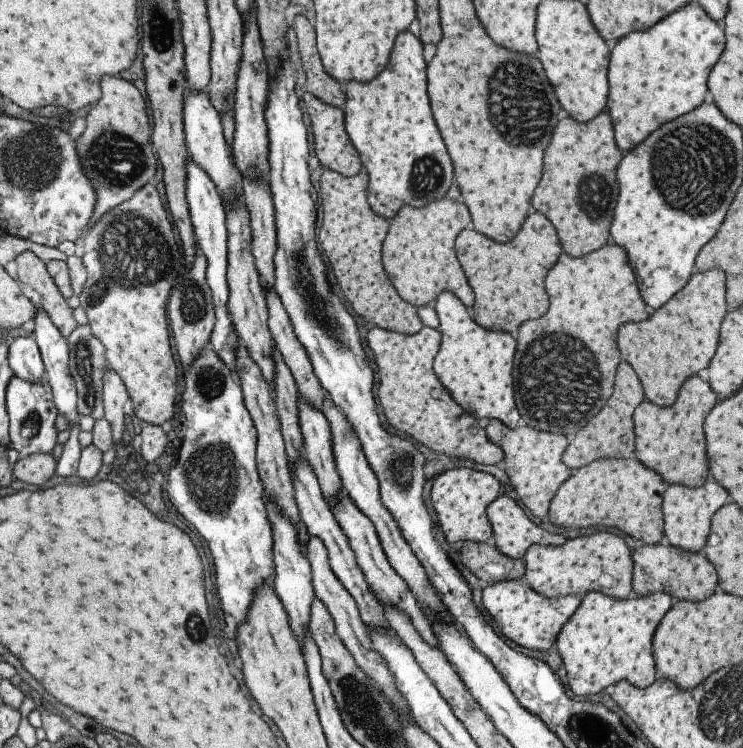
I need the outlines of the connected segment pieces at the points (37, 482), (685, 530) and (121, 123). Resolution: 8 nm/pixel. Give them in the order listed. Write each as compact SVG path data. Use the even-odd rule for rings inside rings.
M33 453L19 458L12 468L13 479L33 486L41 486L53 476L56 461L51 453Z
M705 482L701 488L695 490L687 490L681 486L666 488L662 494L661 510L664 535L669 545L688 553L701 553L701 548L704 547L709 534L711 516L717 508L725 504L725 500L727 500L727 492L715 482Z
M105 75L100 80L100 93L99 100L86 115L83 134L74 140L82 169L96 190L96 203L88 228L103 213L129 200L138 188L149 182L158 162L150 143L151 124L139 90L118 75Z

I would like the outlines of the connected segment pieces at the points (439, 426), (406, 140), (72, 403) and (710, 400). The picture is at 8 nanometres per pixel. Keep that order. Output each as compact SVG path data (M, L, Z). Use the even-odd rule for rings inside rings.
M376 326L368 330L365 342L379 376L377 400L391 428L448 457L488 465L503 460L502 450L487 438L483 423L455 404L432 371L432 362L440 345L438 329L421 327L415 334L402 335Z
M403 32L391 47L386 67L368 83L346 83L344 129L350 143L359 155L363 171L368 176L366 201L371 210L384 219L391 220L403 204L421 208L429 202L441 200L451 188L453 170L439 132L433 124L431 108L425 94L425 62L421 58L422 46L411 33Z
M37 307L34 312L32 331L33 340L35 340L40 357L44 366L44 377L52 390L53 402L59 414L63 414L68 419L70 426L74 422L78 422L79 414L76 411L76 388L73 377L69 374L68 369L68 346L66 339L61 336L61 333L55 325L52 324L51 319L47 313L41 308Z
M697 376L685 380L681 392L673 406L657 408L649 402L643 402L633 412L635 424L635 456L637 460L657 472L667 484L683 486L701 486L709 474L705 458L705 438L703 438L703 418L715 406L717 398L707 382Z

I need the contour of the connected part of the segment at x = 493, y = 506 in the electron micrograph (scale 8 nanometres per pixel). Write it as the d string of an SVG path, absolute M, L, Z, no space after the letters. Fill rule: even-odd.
M499 495L486 508L486 517L492 528L494 547L506 557L521 559L533 545L561 546L566 539L538 528L513 500Z

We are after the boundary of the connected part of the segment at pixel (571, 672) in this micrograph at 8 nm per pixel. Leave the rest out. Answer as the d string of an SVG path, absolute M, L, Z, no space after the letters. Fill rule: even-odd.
M597 591L586 592L576 611L561 627L554 644L566 670L569 690L575 696L593 696L617 681L627 681L638 689L653 684L657 672L651 650L652 636L663 615L671 608L671 600L671 595L660 592L642 597L631 596L625 600L614 599Z

